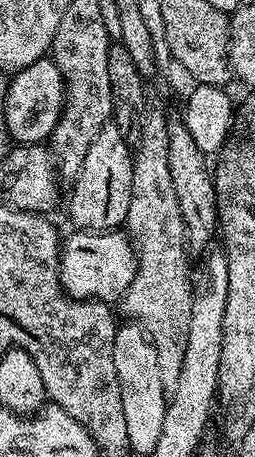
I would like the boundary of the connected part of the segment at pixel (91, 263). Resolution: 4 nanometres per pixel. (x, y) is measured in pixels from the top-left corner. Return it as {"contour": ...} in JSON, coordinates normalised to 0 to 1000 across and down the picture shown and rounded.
{"contour":[[[290,503],[290,514],[251,516],[239,536],[239,621],[282,654],[392,654],[404,663],[455,665],[537,602],[537,551],[502,516],[471,503]]]}

